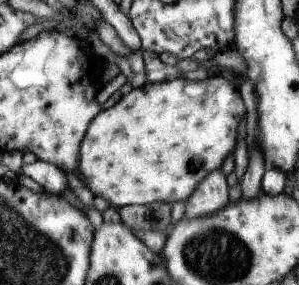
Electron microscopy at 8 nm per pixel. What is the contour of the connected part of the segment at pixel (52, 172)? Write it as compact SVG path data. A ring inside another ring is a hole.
M42 159L24 164L22 174L32 178L46 193L62 195L62 192L70 189L70 182L68 182L64 171L59 166Z

